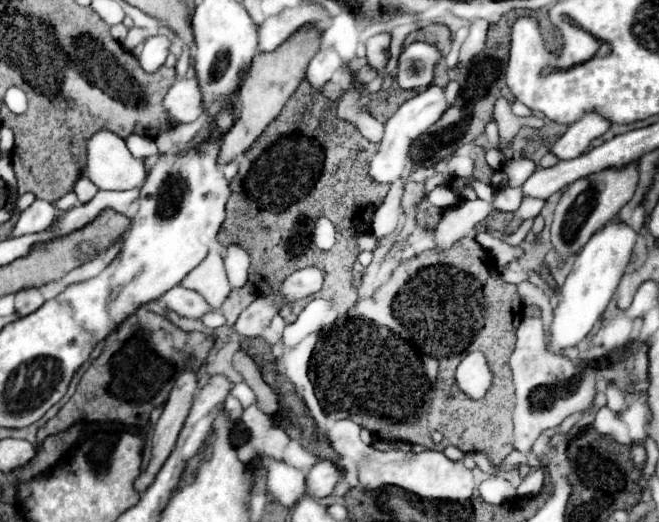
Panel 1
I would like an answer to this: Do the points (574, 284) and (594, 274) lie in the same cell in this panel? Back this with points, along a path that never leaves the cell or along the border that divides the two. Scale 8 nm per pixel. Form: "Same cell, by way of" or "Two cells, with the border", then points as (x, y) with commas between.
Same cell, by way of (585, 280)

